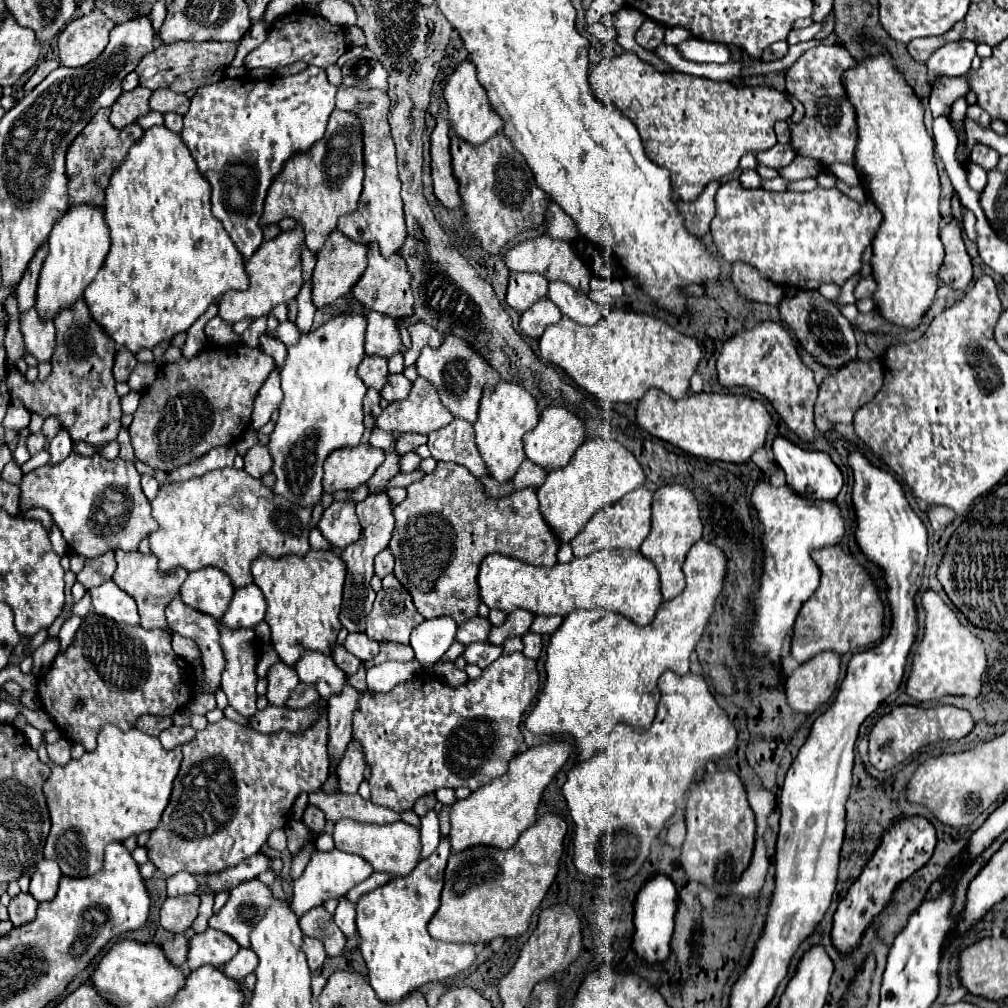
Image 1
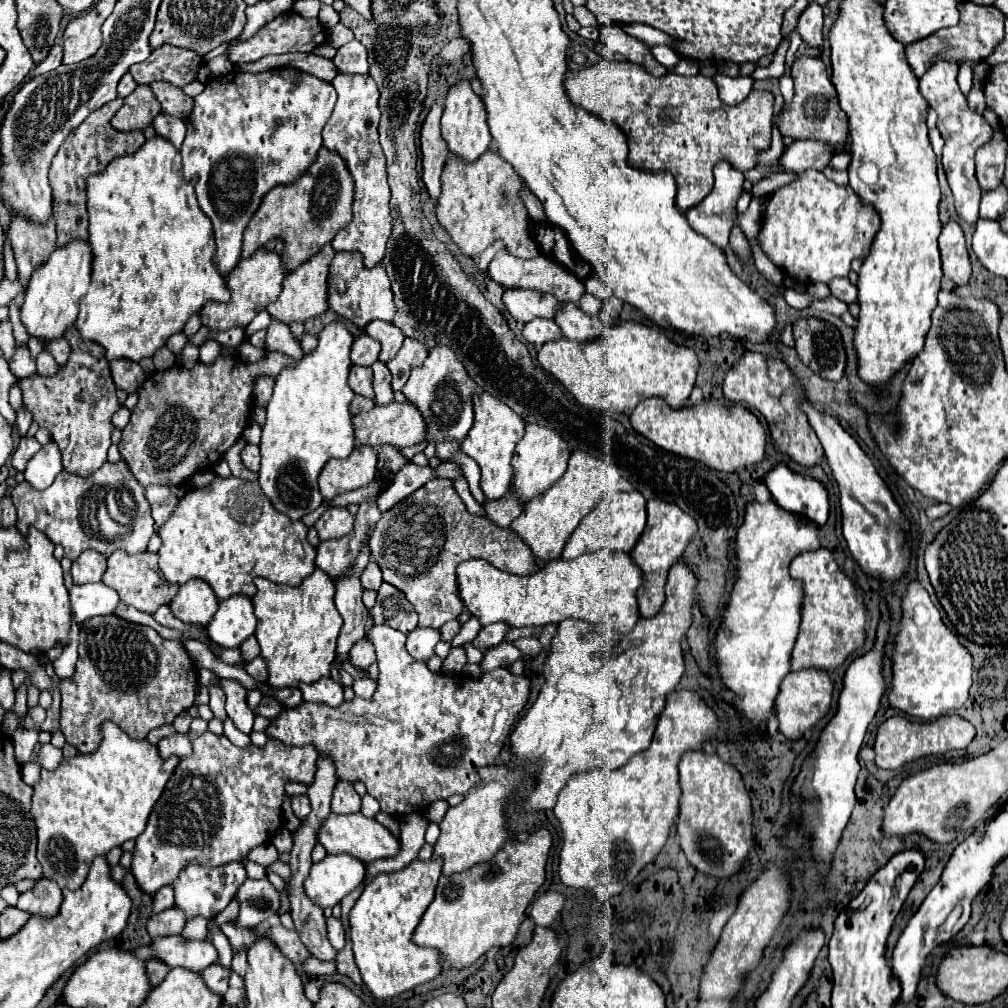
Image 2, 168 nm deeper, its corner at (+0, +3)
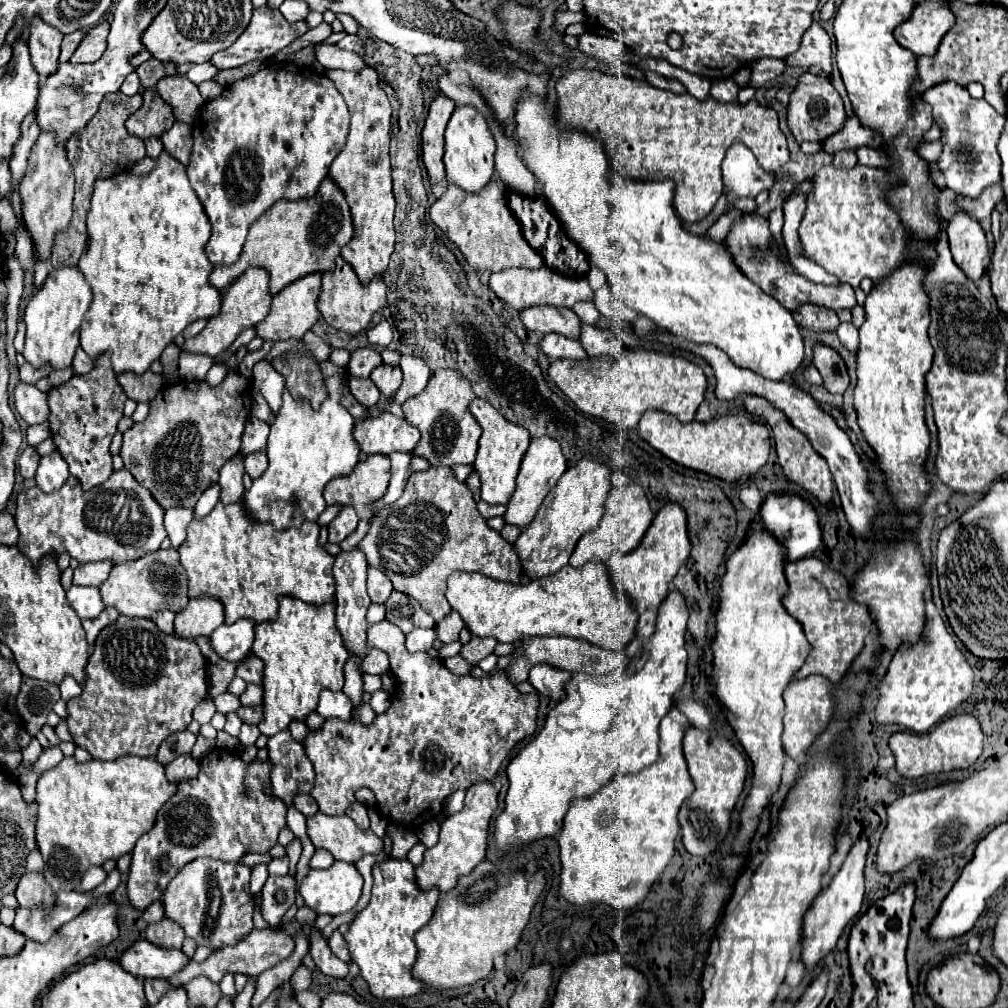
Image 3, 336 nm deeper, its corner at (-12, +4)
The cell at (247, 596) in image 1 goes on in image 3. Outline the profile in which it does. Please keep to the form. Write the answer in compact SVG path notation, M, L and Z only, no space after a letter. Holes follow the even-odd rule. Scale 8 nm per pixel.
M236 620L234 624L222 624L210 634L214 650L220 658L238 662L246 658L254 644L254 622L252 620Z

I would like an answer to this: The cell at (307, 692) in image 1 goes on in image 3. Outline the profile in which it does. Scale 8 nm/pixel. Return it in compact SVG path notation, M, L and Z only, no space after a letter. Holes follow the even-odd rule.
M250 706L250 708L238 708L242 722L250 722L250 724L258 724L260 720L264 720L264 706Z

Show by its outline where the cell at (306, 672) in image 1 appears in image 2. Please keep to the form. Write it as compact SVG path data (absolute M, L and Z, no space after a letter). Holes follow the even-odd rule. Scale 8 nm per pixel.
M324 677L312 685L300 685L300 691L304 695L304 701L312 701L312 703L322 703L328 707L340 707L340 703L344 701L344 689L334 683L330 677Z

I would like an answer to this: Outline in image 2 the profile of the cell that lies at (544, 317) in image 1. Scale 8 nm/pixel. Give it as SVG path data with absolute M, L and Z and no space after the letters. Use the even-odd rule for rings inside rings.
M534 319L524 325L522 335L528 343L536 345L536 349L540 349L548 341L558 341L562 337L560 327L554 323L554 319Z

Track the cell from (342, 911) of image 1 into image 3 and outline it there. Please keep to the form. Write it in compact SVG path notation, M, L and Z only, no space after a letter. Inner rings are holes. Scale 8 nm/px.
M334 930L334 934L330 936L330 948L332 948L332 952L340 958L340 960L344 960L344 962L350 962L350 952L348 952L348 942L344 940L344 936L342 936L342 932L340 930Z

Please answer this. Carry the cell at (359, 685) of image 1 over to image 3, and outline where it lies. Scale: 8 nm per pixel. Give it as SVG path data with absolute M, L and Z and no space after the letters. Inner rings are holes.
M362 703L354 712L358 720L364 725L371 724L376 716L376 713L372 710L370 704L366 703Z

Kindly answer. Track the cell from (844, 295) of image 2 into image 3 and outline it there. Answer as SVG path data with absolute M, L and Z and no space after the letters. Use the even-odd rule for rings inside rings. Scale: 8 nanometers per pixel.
M744 214L742 220L738 220L730 234L726 236L726 246L734 258L734 262L738 264L738 268L752 280L756 282L766 294L774 296L784 308L788 310L796 310L800 304L810 302L810 304L820 304L832 310L840 310L840 308L854 308L856 306L856 296L850 284L836 284L836 286L824 286L824 284L814 284L808 282L804 276L800 276L792 266L784 266L784 262L780 260L778 248L772 240L772 234L768 230L768 220L764 220L758 214Z

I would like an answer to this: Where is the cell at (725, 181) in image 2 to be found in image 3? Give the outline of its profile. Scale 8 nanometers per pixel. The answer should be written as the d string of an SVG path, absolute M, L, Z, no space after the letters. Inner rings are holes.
M732 144L722 162L722 182L726 202L740 198L756 198L760 190L772 186L774 176L764 172L756 162L756 156L744 148L744 144Z

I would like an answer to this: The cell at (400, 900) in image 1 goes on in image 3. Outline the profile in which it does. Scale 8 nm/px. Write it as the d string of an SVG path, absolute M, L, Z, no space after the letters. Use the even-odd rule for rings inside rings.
M384 860L374 864L374 888L368 906L358 912L350 930L344 934L350 946L352 962L358 964L362 978L368 982L370 992L376 998L394 1000L420 994L424 982L412 976L414 962L418 958L418 948L414 944L414 934L428 924L438 902L438 888L422 890L416 884L416 866L408 860Z

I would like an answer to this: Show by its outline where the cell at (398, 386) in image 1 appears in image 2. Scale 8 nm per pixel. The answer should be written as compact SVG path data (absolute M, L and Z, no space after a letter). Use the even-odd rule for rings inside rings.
M376 361L372 365L372 371L374 371L374 381L372 381L372 387L374 387L374 393L376 393L376 403L378 405L388 405L394 401L394 393L392 393L392 387L390 387L390 379L392 375L388 373L388 367L380 361Z

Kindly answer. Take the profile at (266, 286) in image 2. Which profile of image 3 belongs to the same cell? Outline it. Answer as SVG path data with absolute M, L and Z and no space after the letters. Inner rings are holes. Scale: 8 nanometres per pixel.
M248 268L224 292L224 304L222 304L220 314L208 318L206 328L198 336L186 340L182 350L200 352L200 354L208 354L208 356L222 354L242 334L244 328L256 326L260 320L264 320L268 316L270 306L272 306L272 298L274 298L274 294L270 292L270 272L266 268Z

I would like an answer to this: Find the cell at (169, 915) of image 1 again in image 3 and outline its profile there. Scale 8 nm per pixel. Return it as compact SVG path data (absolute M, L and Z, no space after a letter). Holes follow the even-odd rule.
M164 918L156 924L148 924L148 928L146 928L146 940L150 940L152 944L158 944L158 946L182 948L184 938L186 938L184 928L170 918Z

